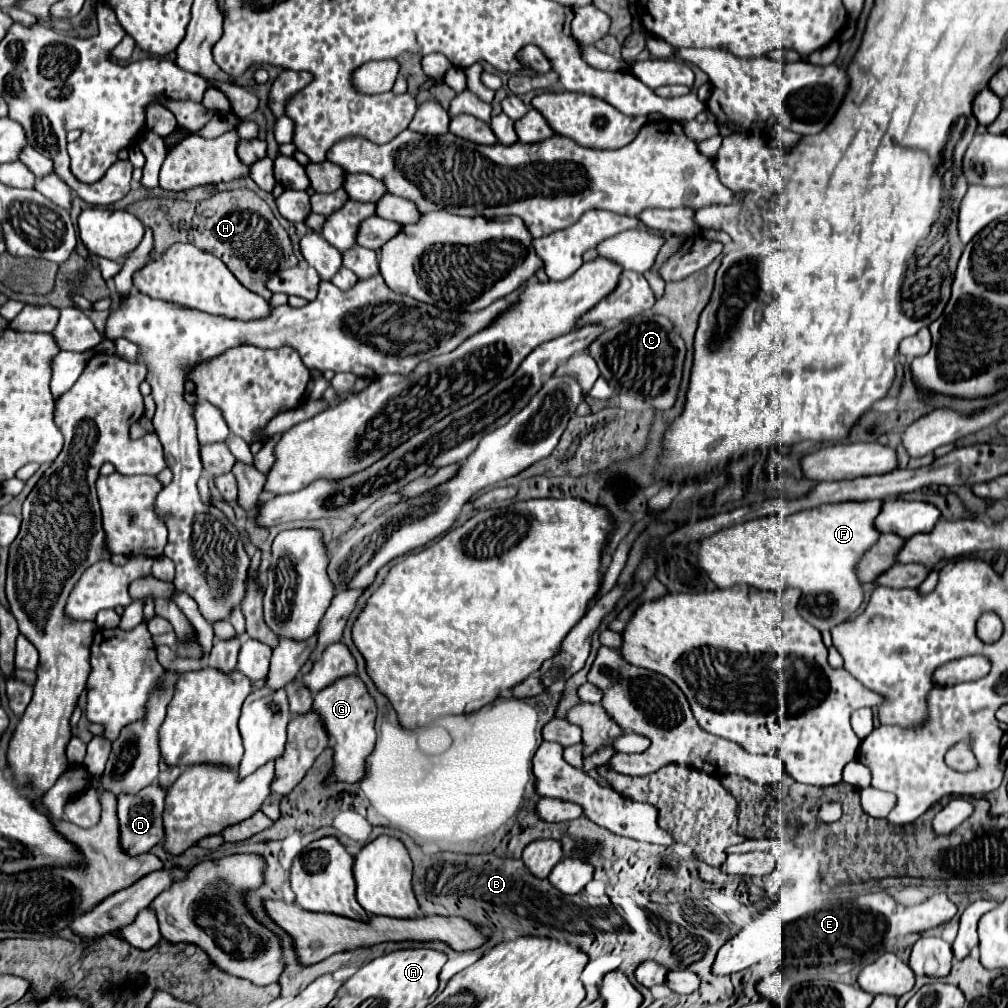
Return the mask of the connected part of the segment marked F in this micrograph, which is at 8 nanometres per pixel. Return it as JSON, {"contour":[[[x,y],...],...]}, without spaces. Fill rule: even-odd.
{"contour":[[[864,500],[864,502],[838,502],[824,504],[812,510],[796,512],[792,516],[768,516],[742,522],[738,526],[724,528],[700,542],[698,562],[700,568],[712,578],[718,588],[728,588],[734,584],[748,584],[758,590],[782,594],[786,588],[800,588],[802,596],[798,602],[800,616],[810,622],[820,632],[830,630],[848,620],[862,604],[862,586],[854,574],[854,564],[858,558],[880,538],[880,532],[874,528],[874,518],[878,516],[882,500]]]}

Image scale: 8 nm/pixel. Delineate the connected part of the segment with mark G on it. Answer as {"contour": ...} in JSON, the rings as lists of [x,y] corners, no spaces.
{"contour":[[[346,676],[334,682],[332,686],[324,688],[314,696],[312,704],[314,712],[318,714],[328,738],[330,748],[334,750],[334,766],[332,774],[324,780],[324,784],[334,782],[346,782],[356,784],[366,776],[366,760],[374,750],[376,742],[376,730],[374,730],[374,718],[376,718],[376,704],[372,696],[368,694],[366,686],[356,676]]]}

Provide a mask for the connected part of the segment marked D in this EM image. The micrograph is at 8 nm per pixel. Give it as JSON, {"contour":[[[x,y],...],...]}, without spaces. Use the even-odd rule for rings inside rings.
{"contour":[[[152,784],[144,790],[140,790],[136,796],[120,796],[118,798],[120,846],[126,854],[140,856],[140,854],[150,852],[156,844],[162,842],[162,838],[164,838],[164,826],[162,826],[164,798],[166,798],[166,790],[162,790],[158,784]]]}

